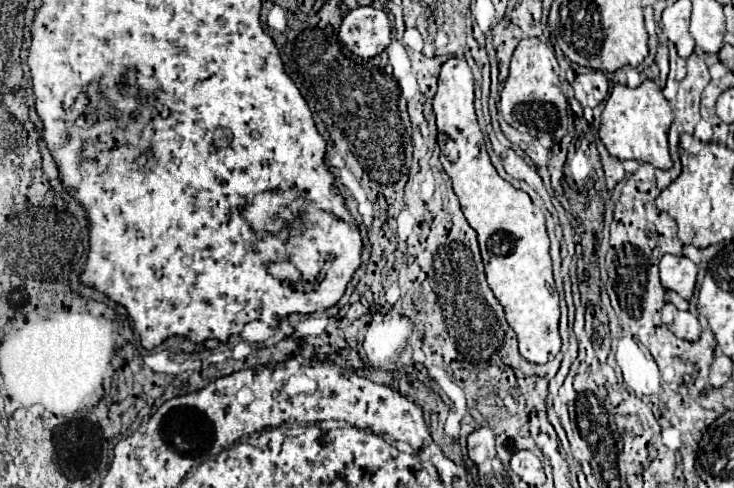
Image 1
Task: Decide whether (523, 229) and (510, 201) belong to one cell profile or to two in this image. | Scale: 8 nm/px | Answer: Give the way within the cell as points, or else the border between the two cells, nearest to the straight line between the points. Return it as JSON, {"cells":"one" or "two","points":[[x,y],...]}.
{"cells":"one","points":[[506,216]]}

